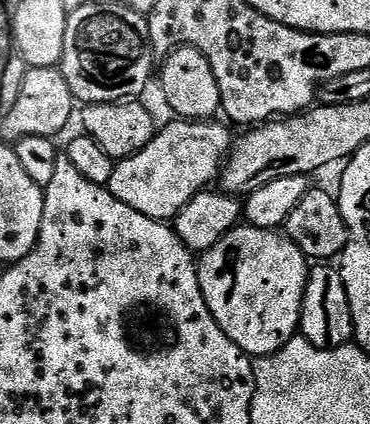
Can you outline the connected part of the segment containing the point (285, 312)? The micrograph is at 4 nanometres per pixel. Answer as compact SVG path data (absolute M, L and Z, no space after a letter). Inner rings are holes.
M240 225L221 241L217 241L217 245L213 245L213 249L202 252L197 266L199 268L199 284L201 285L201 293L205 297L205 305L209 305L209 313L213 313L217 325L221 325L225 337L229 337L229 341L233 341L233 345L237 345L249 356L258 357L277 353L290 339L296 338L297 332L300 330L299 319L303 316L303 294L307 288L309 260L301 248L292 239L287 238L286 234L280 233L278 230L266 231L260 227Z

